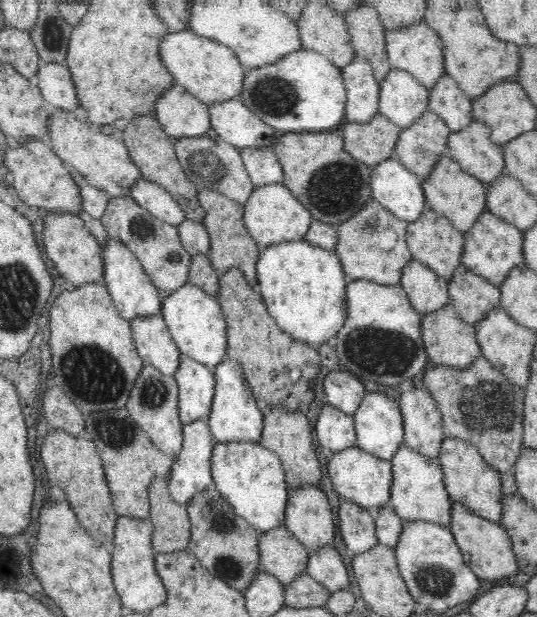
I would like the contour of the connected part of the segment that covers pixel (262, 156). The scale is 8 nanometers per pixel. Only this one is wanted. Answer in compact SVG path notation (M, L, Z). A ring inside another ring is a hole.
M245 147L238 150L238 155L254 187L282 183L283 166L272 147Z

